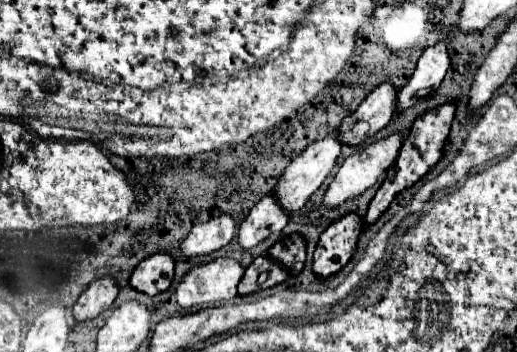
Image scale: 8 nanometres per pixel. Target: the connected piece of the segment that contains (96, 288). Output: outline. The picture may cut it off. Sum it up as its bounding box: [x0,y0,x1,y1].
[74,276,118,322]

